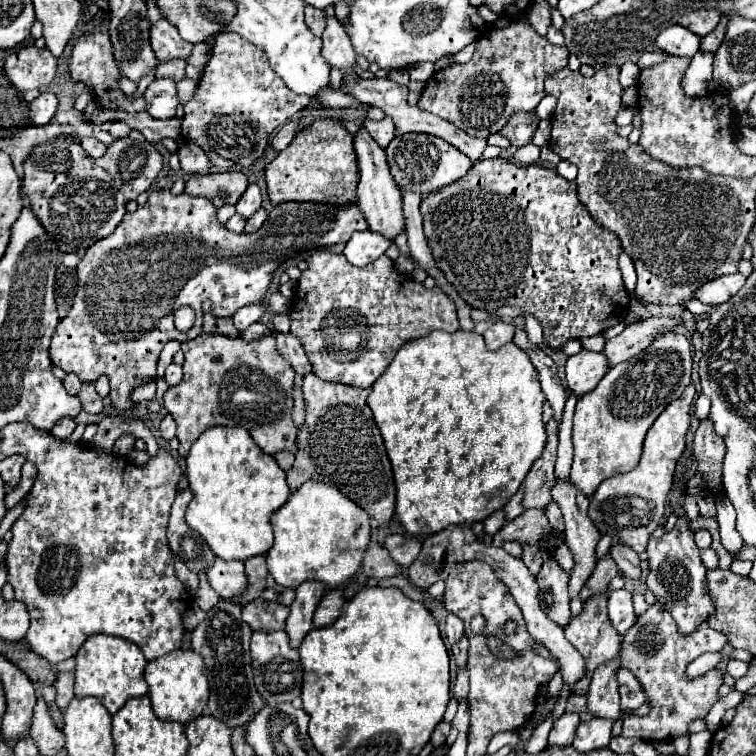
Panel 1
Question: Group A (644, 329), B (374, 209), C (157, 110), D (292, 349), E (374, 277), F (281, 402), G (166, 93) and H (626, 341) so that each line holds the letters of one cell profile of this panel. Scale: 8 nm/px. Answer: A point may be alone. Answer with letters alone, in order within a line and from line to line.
A H
B
C G
D
E
F

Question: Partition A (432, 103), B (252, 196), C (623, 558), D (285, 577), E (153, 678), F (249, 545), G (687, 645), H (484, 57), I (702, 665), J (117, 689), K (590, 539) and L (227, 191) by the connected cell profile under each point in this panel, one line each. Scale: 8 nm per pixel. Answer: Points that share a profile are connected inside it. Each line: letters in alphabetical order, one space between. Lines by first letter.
A H
B
C
D
E
F
G
I
J
K
L

